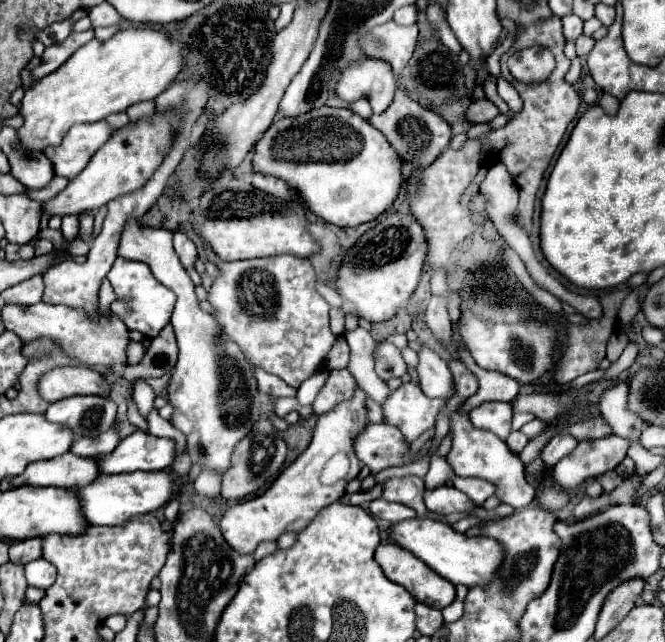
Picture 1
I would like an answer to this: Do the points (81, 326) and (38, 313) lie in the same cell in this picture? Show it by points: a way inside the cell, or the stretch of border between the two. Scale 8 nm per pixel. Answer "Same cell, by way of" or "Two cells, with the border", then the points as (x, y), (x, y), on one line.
Same cell, by way of (60, 317)

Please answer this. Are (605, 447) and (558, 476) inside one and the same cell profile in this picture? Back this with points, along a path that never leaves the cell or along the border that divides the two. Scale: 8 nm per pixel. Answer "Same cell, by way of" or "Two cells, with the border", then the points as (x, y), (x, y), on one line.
Same cell, by way of (581, 460)

